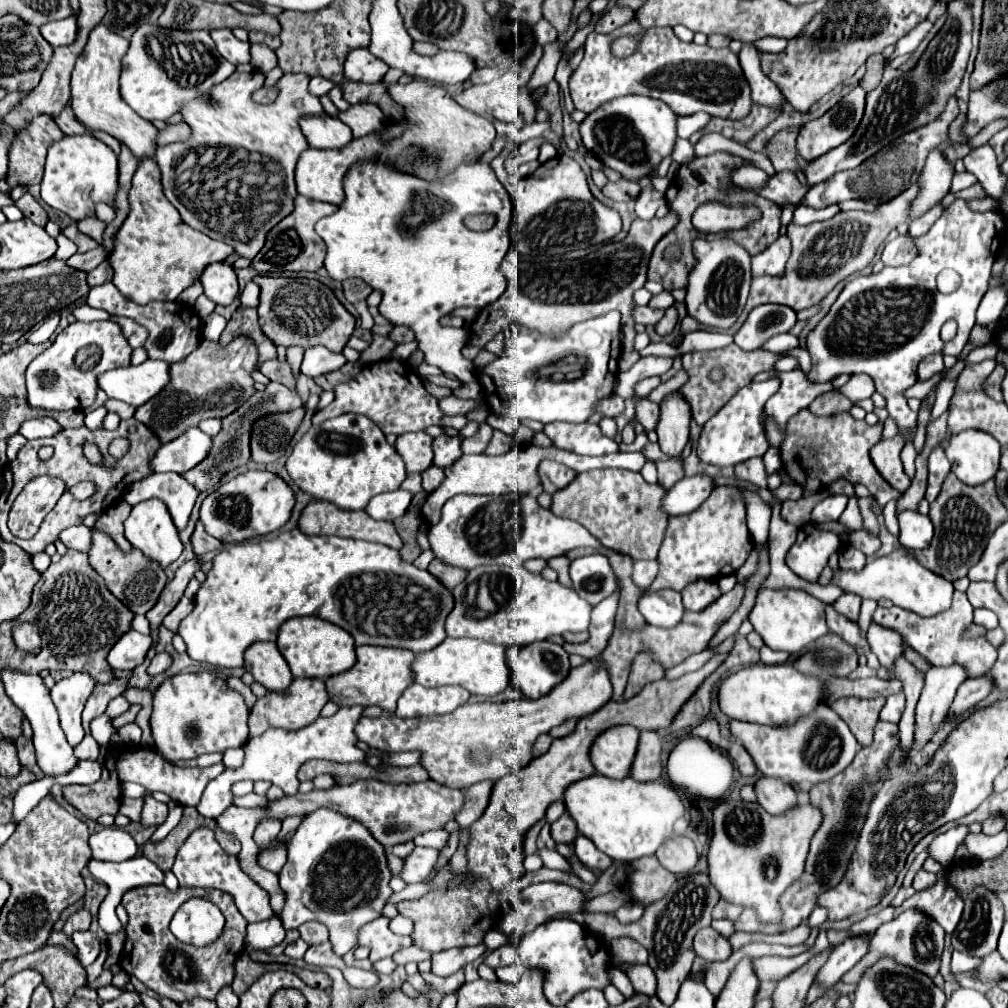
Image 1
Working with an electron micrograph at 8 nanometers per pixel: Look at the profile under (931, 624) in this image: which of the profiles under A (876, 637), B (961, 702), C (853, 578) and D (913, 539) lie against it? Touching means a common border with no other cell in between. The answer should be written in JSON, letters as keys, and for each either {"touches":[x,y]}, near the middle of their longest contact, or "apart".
{"A":{"touches":[888,629]},"B":{"touches":[977,677]},"C":{"touches":[923,615]},"D":"apart"}

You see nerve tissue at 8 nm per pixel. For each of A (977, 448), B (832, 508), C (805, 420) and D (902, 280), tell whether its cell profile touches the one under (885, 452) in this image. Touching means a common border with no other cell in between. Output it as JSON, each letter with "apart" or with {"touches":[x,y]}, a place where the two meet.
{"A":"apart","B":"apart","C":{"touches":[879,471]},"D":{"touches":[902,435]}}

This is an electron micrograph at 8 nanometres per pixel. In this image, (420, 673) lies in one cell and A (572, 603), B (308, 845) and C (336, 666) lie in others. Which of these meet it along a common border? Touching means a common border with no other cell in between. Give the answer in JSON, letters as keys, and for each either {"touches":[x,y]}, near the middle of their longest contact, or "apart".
{"A":{"touches":[478,638]},"B":"apart","C":"apart"}

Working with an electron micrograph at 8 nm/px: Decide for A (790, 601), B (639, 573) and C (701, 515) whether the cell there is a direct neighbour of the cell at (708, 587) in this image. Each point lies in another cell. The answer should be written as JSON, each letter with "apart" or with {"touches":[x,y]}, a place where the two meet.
{"A":"apart","B":"apart","C":{"touches":[699,581]}}

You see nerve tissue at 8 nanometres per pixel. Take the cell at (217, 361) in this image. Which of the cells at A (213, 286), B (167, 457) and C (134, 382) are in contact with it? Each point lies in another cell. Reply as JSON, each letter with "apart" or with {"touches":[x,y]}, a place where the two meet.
{"A":"apart","B":{"touches":[179,435]},"C":{"touches":[159,391]}}

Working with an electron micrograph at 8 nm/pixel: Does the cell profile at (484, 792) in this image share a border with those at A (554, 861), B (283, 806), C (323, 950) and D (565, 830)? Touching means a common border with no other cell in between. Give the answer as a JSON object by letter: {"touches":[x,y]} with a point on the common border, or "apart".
{"A":"apart","B":{"touches":[463,804]},"C":"apart","D":"apart"}

